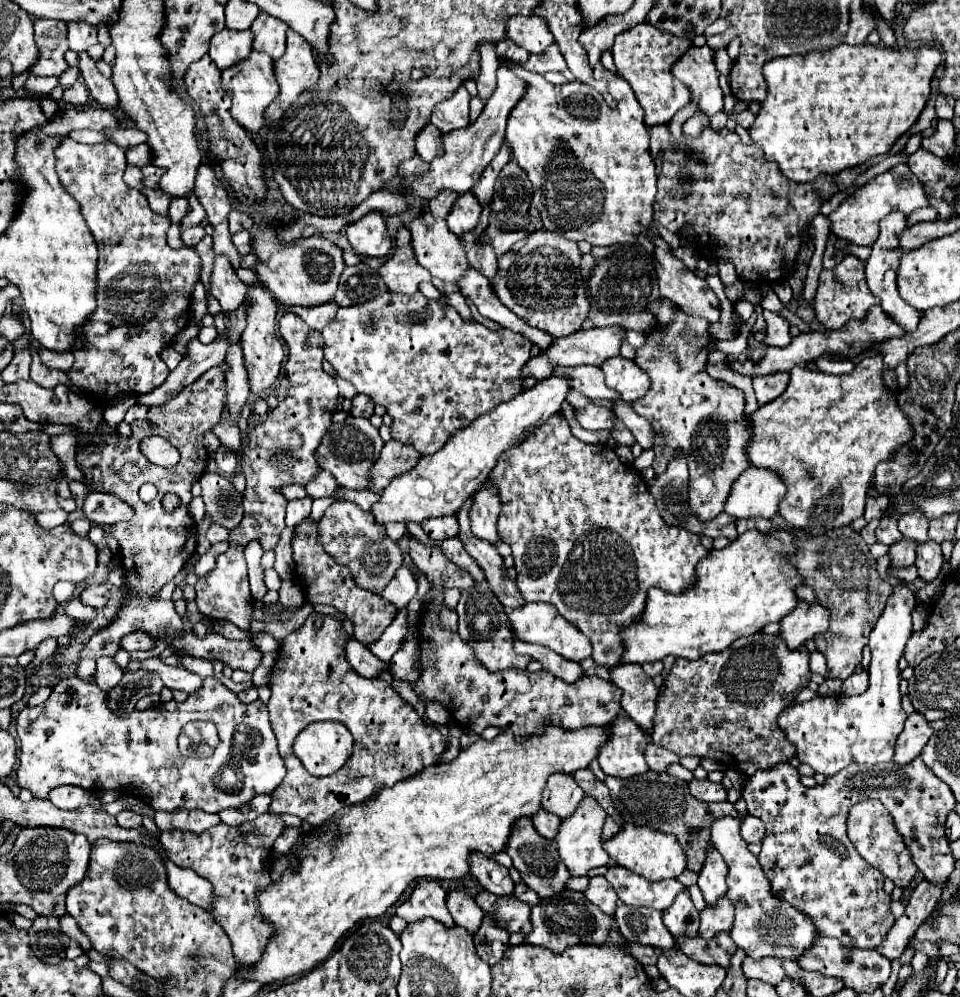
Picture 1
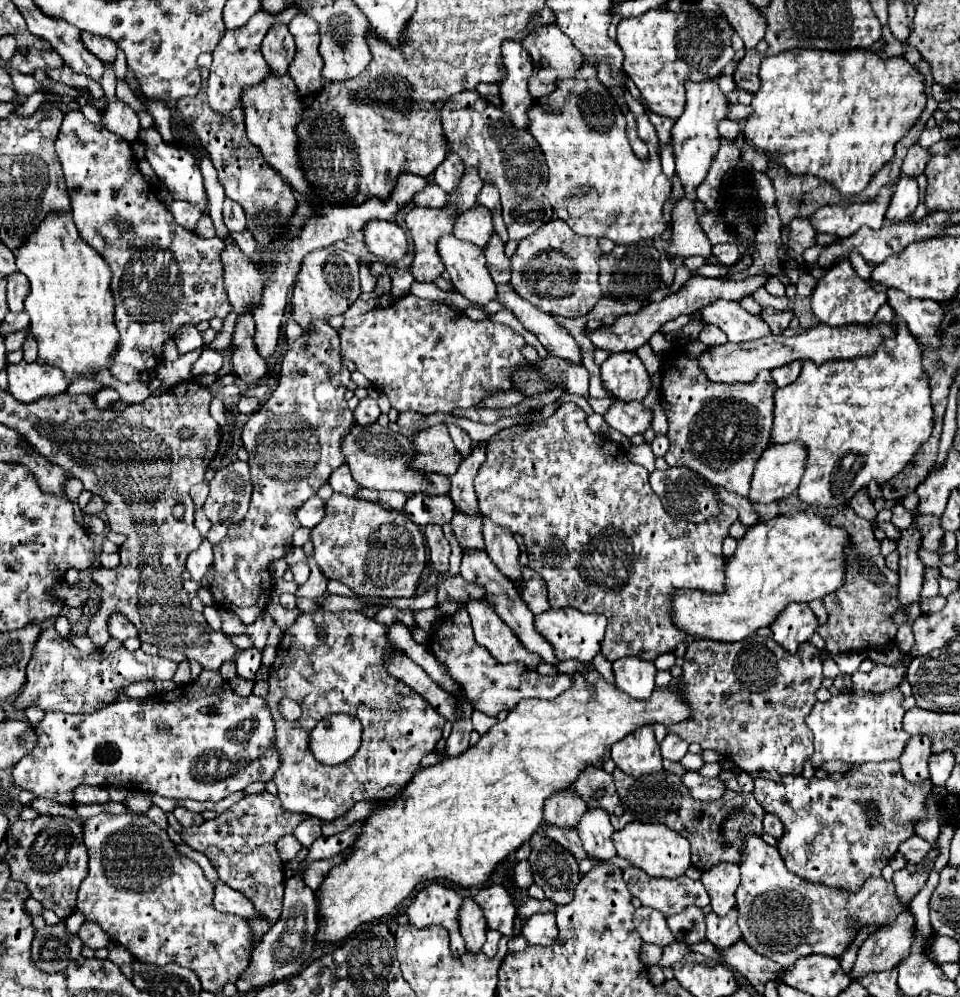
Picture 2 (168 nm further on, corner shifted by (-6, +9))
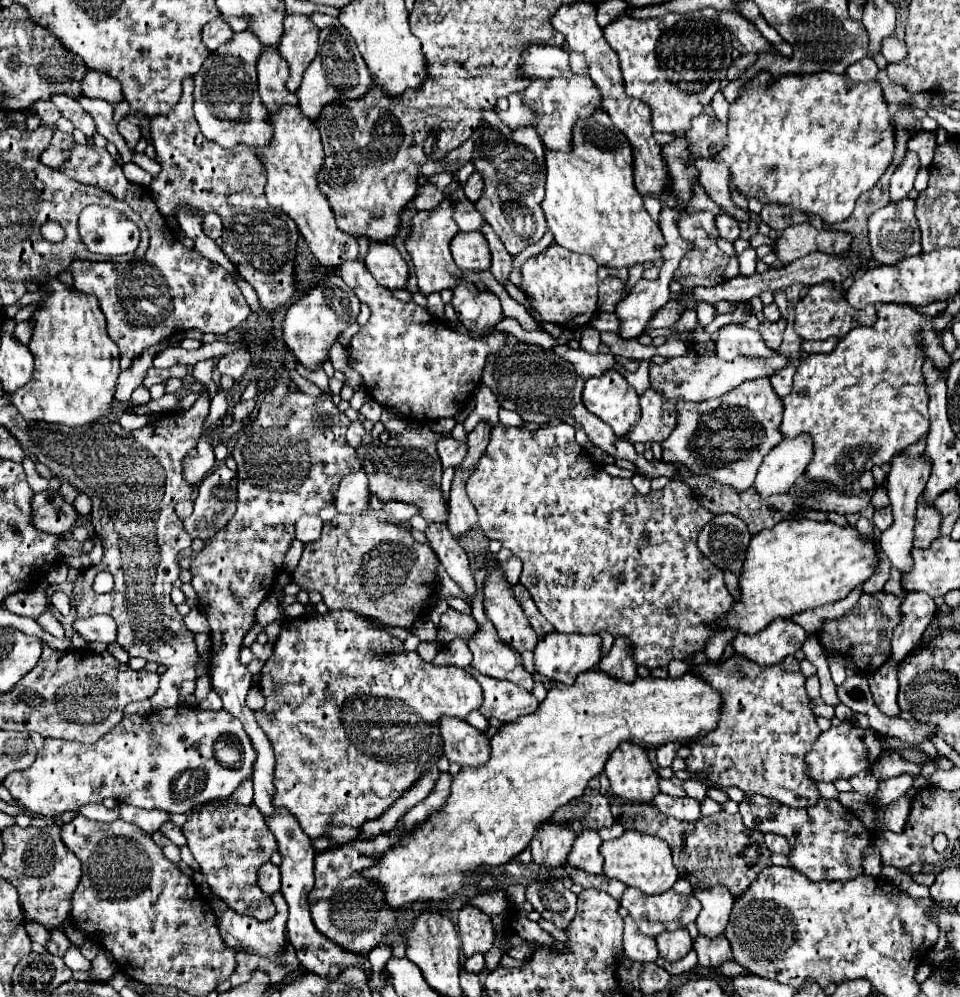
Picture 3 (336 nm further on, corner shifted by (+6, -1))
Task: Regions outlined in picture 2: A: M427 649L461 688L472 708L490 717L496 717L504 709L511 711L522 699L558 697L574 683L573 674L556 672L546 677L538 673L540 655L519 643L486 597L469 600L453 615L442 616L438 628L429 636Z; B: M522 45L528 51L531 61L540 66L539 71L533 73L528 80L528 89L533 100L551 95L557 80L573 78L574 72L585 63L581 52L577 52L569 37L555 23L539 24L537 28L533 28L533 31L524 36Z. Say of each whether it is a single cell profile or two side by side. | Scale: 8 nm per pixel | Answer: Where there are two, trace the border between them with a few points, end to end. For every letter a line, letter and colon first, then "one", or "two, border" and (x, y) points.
A: two, border (464, 607), (470, 619), (473, 637), (497, 662), (521, 661), (526, 666), (535, 670)
B: one

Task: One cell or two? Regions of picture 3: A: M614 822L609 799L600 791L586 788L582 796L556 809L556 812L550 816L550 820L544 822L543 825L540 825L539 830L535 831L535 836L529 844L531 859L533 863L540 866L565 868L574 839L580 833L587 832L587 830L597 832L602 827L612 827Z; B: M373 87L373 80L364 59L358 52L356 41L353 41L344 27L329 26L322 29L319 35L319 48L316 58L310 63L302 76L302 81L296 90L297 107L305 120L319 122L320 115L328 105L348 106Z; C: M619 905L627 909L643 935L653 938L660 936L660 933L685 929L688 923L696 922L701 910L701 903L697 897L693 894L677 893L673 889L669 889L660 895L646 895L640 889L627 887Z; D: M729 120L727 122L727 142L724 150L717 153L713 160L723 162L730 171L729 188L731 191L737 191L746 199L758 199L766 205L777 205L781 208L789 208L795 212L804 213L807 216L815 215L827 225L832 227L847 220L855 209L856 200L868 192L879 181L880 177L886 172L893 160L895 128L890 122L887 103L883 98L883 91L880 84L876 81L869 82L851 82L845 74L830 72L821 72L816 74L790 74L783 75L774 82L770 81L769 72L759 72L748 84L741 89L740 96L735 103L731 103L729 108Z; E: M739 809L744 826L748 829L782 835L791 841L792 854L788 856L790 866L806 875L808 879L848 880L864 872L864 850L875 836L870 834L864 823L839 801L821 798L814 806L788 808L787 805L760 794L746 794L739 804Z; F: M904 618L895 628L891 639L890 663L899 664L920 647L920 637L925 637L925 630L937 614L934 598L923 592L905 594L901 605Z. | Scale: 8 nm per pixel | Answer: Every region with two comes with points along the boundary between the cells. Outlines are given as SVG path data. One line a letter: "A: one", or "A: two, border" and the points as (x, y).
A: two, border (548, 821), (565, 826), (577, 835)
B: one
C: one
D: one
E: one
F: one

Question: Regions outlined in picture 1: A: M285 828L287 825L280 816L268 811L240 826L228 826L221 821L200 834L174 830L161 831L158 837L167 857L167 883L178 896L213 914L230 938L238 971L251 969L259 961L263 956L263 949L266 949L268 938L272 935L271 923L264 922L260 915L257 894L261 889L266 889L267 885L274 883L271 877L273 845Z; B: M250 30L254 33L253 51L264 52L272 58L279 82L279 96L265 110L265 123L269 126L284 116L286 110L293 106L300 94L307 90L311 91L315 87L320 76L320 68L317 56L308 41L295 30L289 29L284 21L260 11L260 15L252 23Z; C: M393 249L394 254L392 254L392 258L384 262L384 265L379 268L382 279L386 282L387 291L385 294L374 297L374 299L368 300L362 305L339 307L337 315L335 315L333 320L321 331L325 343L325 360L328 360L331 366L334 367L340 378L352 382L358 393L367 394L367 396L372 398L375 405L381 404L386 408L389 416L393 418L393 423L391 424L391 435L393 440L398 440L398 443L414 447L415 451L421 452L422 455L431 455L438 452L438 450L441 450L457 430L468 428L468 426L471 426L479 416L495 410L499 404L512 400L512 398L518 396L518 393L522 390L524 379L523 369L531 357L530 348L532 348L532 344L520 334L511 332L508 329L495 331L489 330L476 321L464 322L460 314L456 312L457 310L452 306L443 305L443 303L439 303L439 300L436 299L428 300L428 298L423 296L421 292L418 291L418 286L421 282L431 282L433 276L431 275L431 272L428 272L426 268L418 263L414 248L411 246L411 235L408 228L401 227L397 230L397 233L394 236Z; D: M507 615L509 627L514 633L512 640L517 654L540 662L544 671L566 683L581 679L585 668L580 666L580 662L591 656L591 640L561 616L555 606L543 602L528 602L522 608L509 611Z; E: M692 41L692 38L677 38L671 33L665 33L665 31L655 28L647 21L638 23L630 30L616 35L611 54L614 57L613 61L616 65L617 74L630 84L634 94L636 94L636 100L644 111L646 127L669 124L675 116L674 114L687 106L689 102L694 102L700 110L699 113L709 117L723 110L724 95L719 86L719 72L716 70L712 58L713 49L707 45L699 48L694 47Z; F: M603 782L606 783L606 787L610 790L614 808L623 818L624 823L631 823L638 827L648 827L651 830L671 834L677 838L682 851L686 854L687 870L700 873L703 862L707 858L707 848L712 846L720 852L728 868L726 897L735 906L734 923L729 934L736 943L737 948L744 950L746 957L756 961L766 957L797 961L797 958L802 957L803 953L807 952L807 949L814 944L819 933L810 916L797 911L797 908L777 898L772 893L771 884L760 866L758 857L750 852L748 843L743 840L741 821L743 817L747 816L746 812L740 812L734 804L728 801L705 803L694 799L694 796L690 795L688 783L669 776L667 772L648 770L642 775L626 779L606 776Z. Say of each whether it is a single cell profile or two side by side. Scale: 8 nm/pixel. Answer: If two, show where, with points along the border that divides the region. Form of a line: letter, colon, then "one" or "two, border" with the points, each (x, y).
A: two, border (167, 859), (170, 859), (179, 867), (193, 869), (211, 884), (213, 888), (212, 912)
B: two, border (289, 29), (285, 34), (286, 46), (284, 52), (274, 61)
C: two, border (387, 291), (401, 294), (411, 294), (417, 291)
D: two, border (514, 634), (524, 641), (545, 645), (566, 659), (579, 663)
E: two, border (693, 46), (670, 69), (671, 73), (688, 88), (691, 101)
F: two, border (740, 821), (730, 815), (724, 815), (715, 819), (710, 825), (710, 843), (712, 845)

